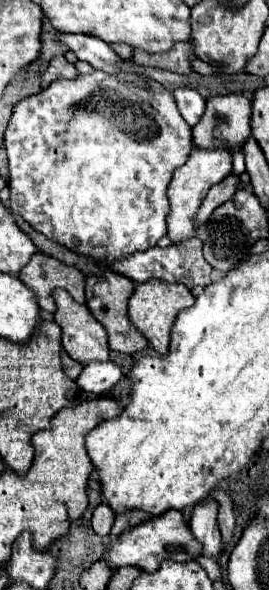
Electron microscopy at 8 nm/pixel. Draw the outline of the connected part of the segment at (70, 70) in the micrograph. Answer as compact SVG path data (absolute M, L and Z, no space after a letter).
M61 55L61 57L55 57L51 59L47 71L43 73L43 79L41 79L41 87L47 89L53 81L57 79L75 79L77 77L77 71L71 63L67 63L67 59Z

